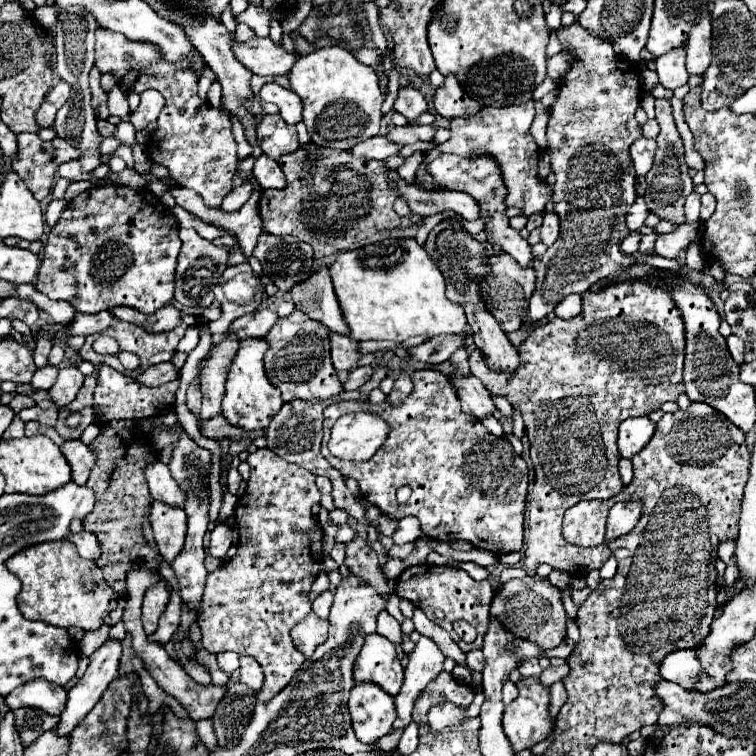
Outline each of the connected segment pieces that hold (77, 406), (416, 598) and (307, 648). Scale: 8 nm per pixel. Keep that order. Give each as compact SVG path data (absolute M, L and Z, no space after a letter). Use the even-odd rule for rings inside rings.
M97 372L93 376L85 376L83 388L75 396L75 400L67 408L63 408L63 410L81 410L81 408L93 406L93 388L95 388L95 382L97 382Z
M419 564L419 566L405 568L401 572L401 576L395 580L395 594L399 598L405 598L405 600L411 600L413 604L417 604L417 608L421 608L429 620L435 620L435 610L441 610L445 614L441 626L451 634L451 638L457 642L457 646L461 650L469 652L469 650L483 646L483 634L489 624L489 608L491 608L491 600L495 596L495 590L489 584L489 580L477 582L465 570L453 568L453 566ZM457 620L465 620L471 626L475 626L475 630L477 630L475 642L467 644L457 636L457 632L453 630L453 622L457 622Z
M311 612L291 630L291 638L293 644L303 652L303 656L311 658L313 650L327 638L327 620L321 620Z

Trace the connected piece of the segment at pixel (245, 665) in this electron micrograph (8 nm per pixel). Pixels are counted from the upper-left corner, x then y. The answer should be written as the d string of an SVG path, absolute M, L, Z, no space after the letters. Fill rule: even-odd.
M241 656L239 672L241 672L241 676L239 676L241 684L245 684L247 688L253 690L253 694L257 694L263 686L263 670L257 664L257 660L251 656Z

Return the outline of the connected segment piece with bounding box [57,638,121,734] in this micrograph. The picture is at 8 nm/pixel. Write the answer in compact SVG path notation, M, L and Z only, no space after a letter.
M107 638L103 646L89 656L87 672L69 690L67 706L59 716L59 724L57 724L59 734L69 734L87 716L87 712L99 702L99 698L103 696L111 680L117 678L117 668L121 658L119 642L121 640Z

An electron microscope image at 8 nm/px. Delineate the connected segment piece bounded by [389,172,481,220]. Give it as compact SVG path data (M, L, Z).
M397 172L389 176L391 182L397 182L399 194L407 200L409 210L419 216L433 216L439 212L457 212L465 220L479 220L481 208L477 206L477 200L465 192L455 190L423 190L417 186L405 184Z

